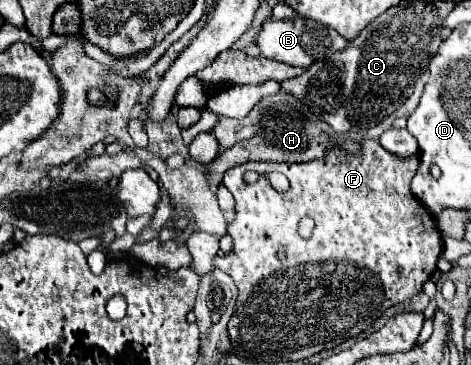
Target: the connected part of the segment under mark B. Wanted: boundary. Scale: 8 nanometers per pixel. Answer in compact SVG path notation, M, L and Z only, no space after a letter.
M290 18L290 20L266 20L262 30L256 36L256 46L264 58L284 62L290 66L308 68L312 64L312 54L334 54L348 46L348 40L342 38L336 30L330 30L312 18Z

